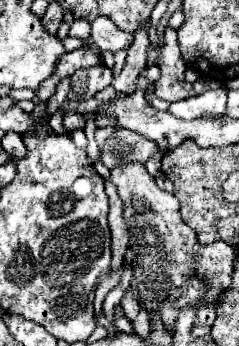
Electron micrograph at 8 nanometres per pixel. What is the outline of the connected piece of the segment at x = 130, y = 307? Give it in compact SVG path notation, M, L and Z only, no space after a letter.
M126 290L126 294L124 294L124 298L120 300L120 304L122 304L128 320L134 320L134 318L138 316L138 312L140 312L140 302L134 298L134 294L132 294L130 290Z

